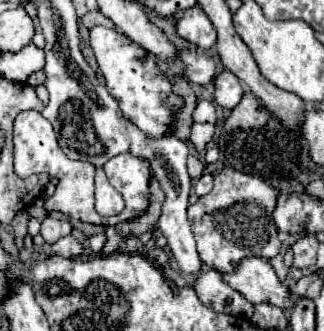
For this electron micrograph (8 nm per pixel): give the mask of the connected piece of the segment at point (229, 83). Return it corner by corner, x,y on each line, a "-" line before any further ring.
224,69
222,73
216,75
214,85
216,85
216,91
214,91
216,103
224,111
232,111
238,105
238,101
242,99
242,93
244,93
242,81
234,73
230,73
228,69

